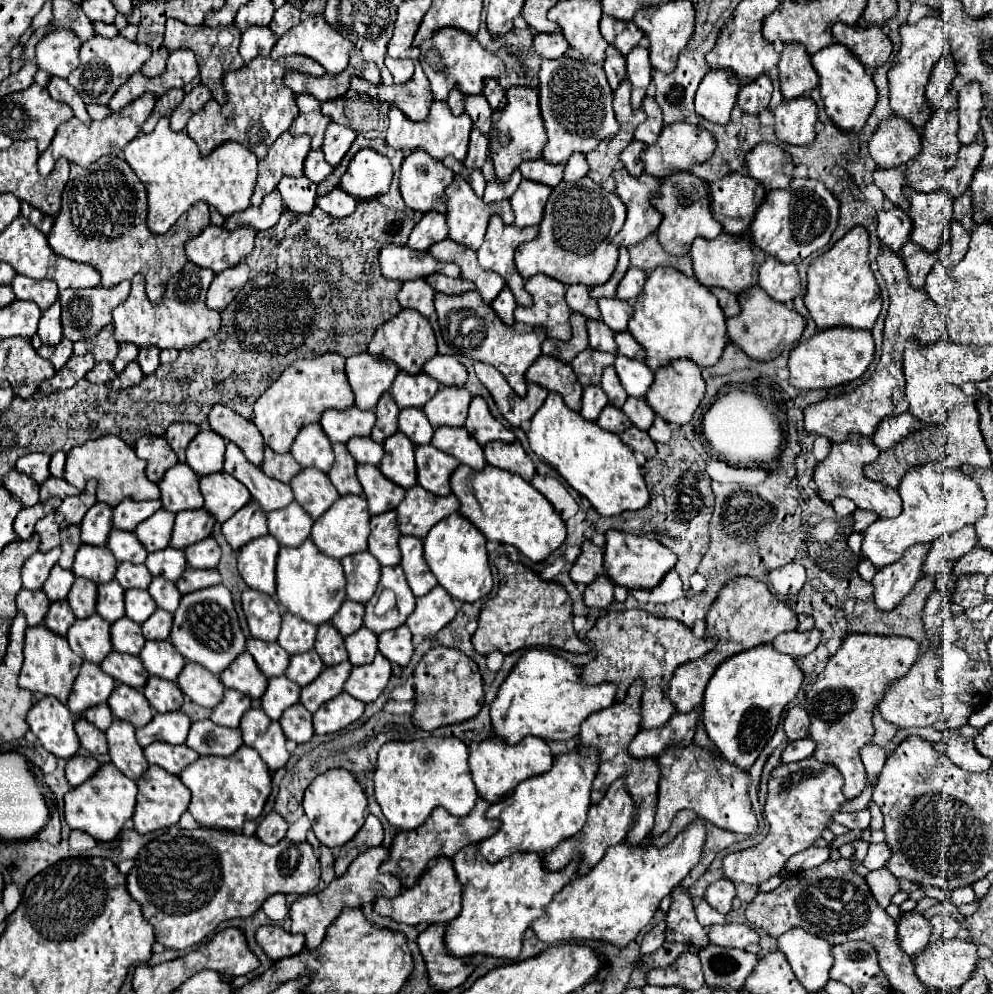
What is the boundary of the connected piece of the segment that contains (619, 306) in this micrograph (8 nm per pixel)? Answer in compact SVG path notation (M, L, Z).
M601 297L599 301L599 309L601 309L601 321L605 325L609 325L613 331L625 331L627 329L627 321L633 315L633 305L629 301L617 299L617 297Z

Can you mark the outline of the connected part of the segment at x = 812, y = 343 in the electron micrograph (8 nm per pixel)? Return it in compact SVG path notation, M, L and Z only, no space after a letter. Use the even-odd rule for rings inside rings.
M833 327L817 331L813 337L799 341L789 355L789 383L795 389L823 389L837 387L841 383L861 377L873 361L873 337L871 331L853 327Z

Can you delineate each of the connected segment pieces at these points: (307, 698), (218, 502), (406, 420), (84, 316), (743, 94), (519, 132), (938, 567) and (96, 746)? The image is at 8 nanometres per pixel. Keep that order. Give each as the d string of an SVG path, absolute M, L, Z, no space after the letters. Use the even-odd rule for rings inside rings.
M349 661L333 665L333 667L325 667L321 671L321 675L309 683L307 687L301 689L301 703L315 713L323 703L327 703L329 699L333 699L335 695L339 695L343 691L343 685L351 673L353 665Z
M217 471L201 477L201 493L205 497L205 509L219 521L227 521L233 513L237 513L249 499L247 487L237 479L231 479L225 471Z
M407 407L399 411L399 431L403 431L415 445L427 445L433 437L433 427L417 407Z
M123 281L115 287L87 287L87 289L65 289L59 293L59 303L61 303L61 321L63 321L63 335L71 341L87 339L91 335L97 335L105 325L111 323L111 311L127 301L131 289L131 281Z
M759 75L755 81L751 81L739 89L737 105L743 109L743 113L757 115L763 109L767 109L771 91L773 91L773 83L771 83L769 75Z
M511 87L511 89L507 89L507 105L503 109L493 111L493 125L491 125L491 131L489 131L491 159L493 159L493 165L495 165L495 173L501 181L493 179L493 181L487 183L483 201L493 203L493 201L509 199L515 193L521 179L523 179L521 173L517 171L517 167L527 159L539 159L545 143L547 143L547 135L545 135L541 111L539 111L537 91L531 89L531 87Z
M973 525L961 527L949 537L939 537L933 541L933 547L923 563L925 575L943 575L949 573L959 557L969 553L977 545L977 531Z
M79 717L75 721L75 733L81 741L81 747L85 751L89 751L91 755L103 755L107 753L107 739L105 739L105 733L99 731L95 725L87 723L85 717Z

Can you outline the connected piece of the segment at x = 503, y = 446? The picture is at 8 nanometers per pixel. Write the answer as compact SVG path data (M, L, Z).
M491 441L483 449L485 449L485 459L489 465L513 471L521 475L525 481L531 481L531 477L535 475L535 465L529 459L529 455L523 451L519 441L513 441L513 443Z

